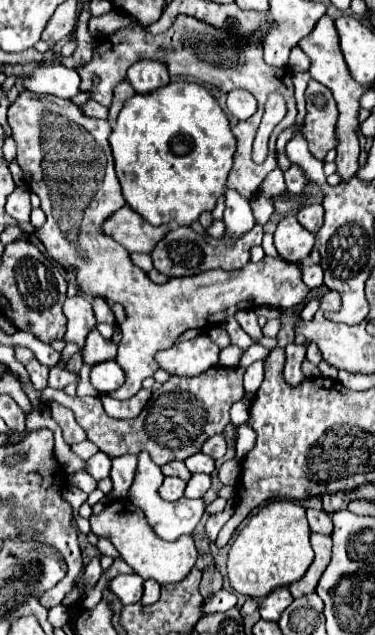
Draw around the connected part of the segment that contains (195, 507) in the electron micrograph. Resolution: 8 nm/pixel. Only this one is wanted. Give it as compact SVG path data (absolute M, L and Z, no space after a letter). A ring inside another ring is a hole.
M140 453L140 455L138 455L138 469L136 469L134 485L132 485L132 489L130 489L130 499L132 499L132 503L134 503L136 507L144 509L146 519L148 519L148 523L154 527L154 531L156 531L158 537L164 537L164 539L168 539L168 541L174 541L174 539L178 539L180 535L194 531L196 523L198 523L198 521L202 519L202 515L204 515L204 507L206 507L206 505L202 505L202 503L204 503L202 499L180 499L180 501L174 501L174 503L164 501L164 499L158 495L158 487L162 485L162 481L164 481L164 475L162 475L160 467L158 467L156 463L152 463L152 459L148 457L148 453Z

